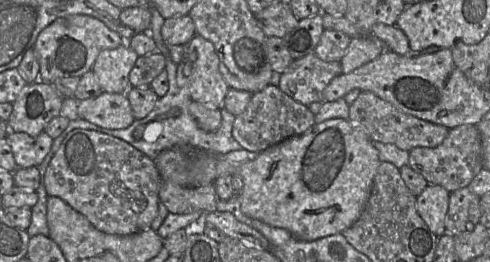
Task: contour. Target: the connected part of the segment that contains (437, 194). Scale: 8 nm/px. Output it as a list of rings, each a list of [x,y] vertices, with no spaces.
[[[428,185],[416,197],[416,209],[429,229],[437,236],[446,233],[445,218],[450,192],[439,185]]]

